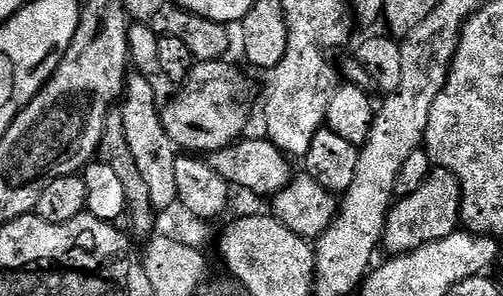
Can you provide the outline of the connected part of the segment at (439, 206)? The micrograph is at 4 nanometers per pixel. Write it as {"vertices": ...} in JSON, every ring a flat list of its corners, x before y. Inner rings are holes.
{"vertices":[[439,167,433,168,432,172,429,173,428,178,424,180,424,185,422,187,418,187,418,191,414,191,410,195,406,195,405,197,399,198,393,204,392,208,388,210,388,225,384,229,384,239,382,242,383,252,388,252,388,255,399,255,401,253,409,253,410,251,414,251,418,247,422,247,426,243,434,243,438,239,446,239,446,235,450,235,451,233,457,232,458,226,460,225,460,180,457,179,454,174,450,171,446,171,445,169,441,169]]}

